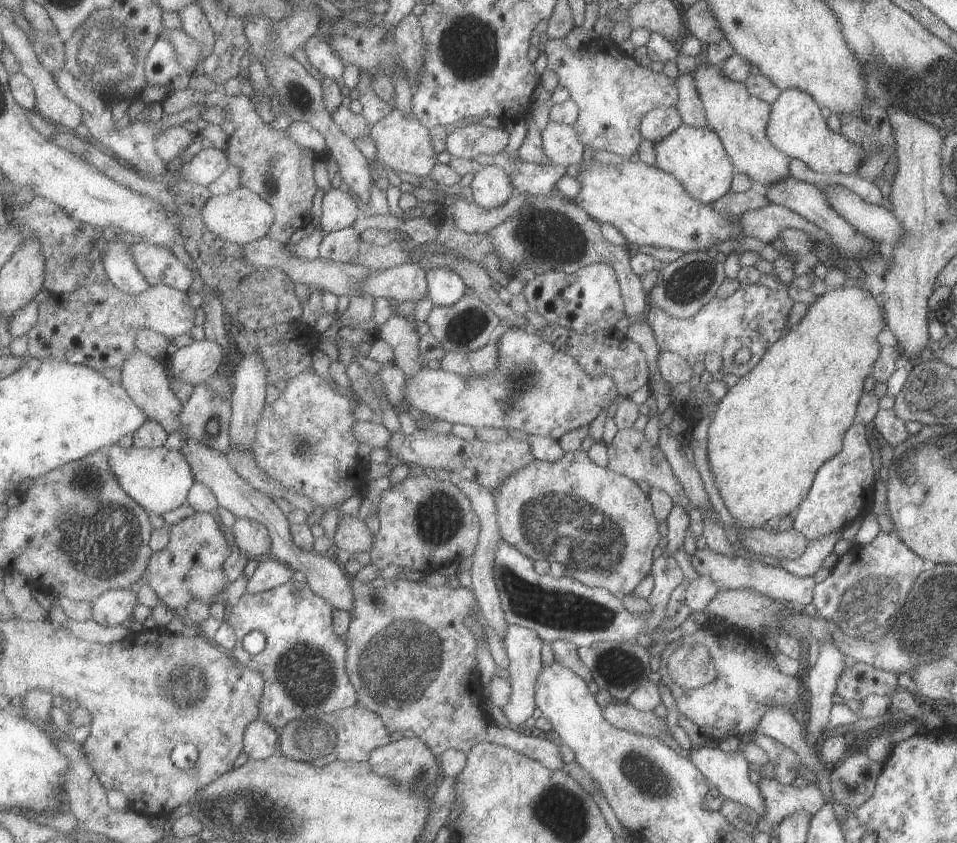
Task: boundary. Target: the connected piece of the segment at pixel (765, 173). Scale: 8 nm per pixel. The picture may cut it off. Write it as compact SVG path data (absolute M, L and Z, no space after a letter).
M706 54L697 57L693 72L694 86L704 103L709 127L720 137L726 152L733 160L736 172L746 174L754 180L756 187L766 187L784 180L790 175L792 159L770 142L767 128L772 112L769 102L760 100L748 92L744 82L734 82L722 74L722 66L709 65Z

